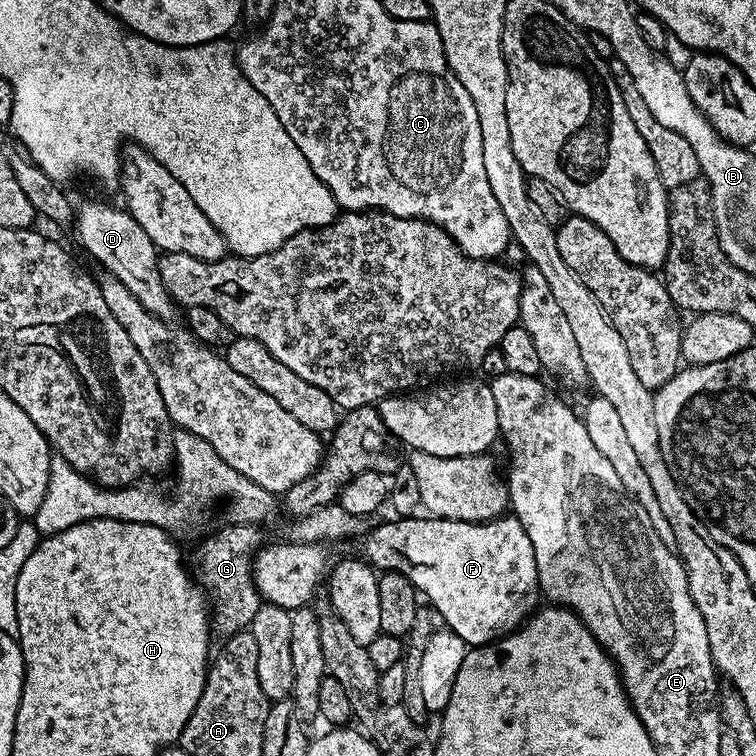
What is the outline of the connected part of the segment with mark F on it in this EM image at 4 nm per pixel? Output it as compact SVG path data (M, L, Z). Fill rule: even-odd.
M505 514L499 516L497 520L487 520L481 524L458 522L457 520L438 520L435 518L423 518L424 520L420 520L421 517L419 515L391 519L374 529L365 538L364 552L368 555L366 557L367 563L377 570L406 574L406 578L410 578L410 582L416 587L417 593L423 599L425 596L436 607L437 614L444 619L441 620L443 627L449 628L454 634L458 634L458 638L462 638L464 644L469 646L491 644L492 641L499 640L501 636L506 636L509 632L516 631L533 612L537 611L538 605L541 603L539 600L542 600L542 593L540 590L540 579L538 578L538 566L534 562L534 546L530 546L530 537L526 535L526 530L522 530L522 522L518 522L516 516Z

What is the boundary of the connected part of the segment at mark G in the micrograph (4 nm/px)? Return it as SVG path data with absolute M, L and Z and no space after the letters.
M251 522L236 523L240 524L228 524L206 537L196 552L195 575L210 601L210 624L220 638L245 631L262 603L260 591L252 580L252 561L262 544L261 529Z

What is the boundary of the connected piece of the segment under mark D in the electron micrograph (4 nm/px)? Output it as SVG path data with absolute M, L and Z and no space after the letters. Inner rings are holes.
M88 202L82 206L79 205L75 215L74 232L77 232L83 248L92 256L91 259L114 272L118 280L130 290L132 296L138 298L138 302L142 303L146 310L150 310L160 320L171 321L174 318L172 316L176 310L176 303L161 281L158 249L147 237L146 230L134 221L127 209L118 206L116 208L102 202Z

